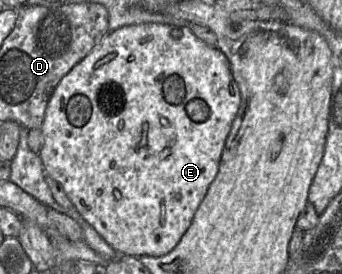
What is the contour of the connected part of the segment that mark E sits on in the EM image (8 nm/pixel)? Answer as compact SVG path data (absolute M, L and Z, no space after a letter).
M161 23L123 26L103 40L63 77L51 96L41 126L43 146L39 152L46 175L60 183L77 209L98 234L119 254L160 257L173 250L190 227L194 215L215 179L227 136L241 103L239 88L228 59L216 46L198 39L188 27Z

